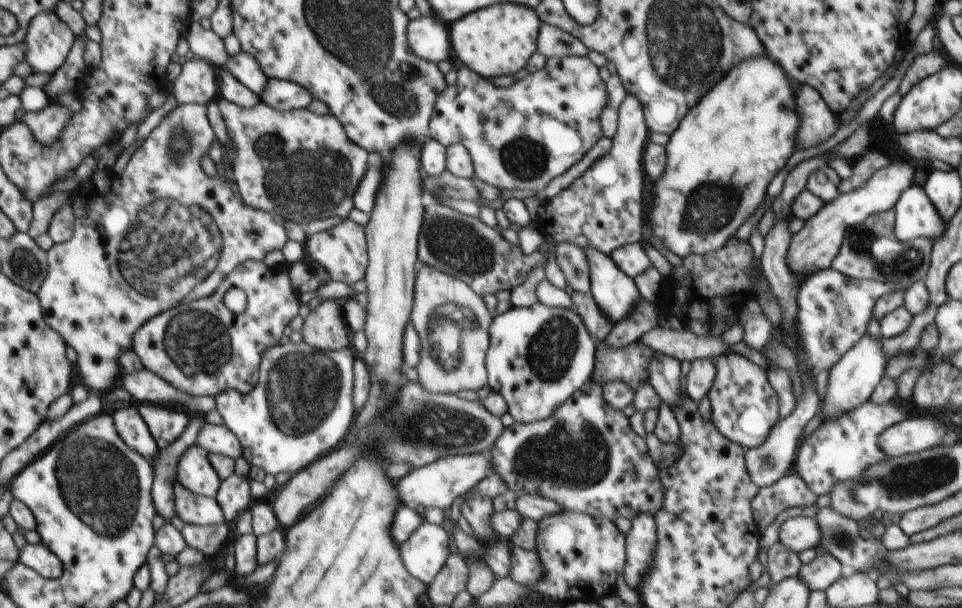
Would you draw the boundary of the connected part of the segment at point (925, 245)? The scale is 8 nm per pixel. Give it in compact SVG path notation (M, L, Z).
M894 209L871 215L868 221L848 228L844 234L843 244L832 260L831 269L855 280L876 280L879 282L900 284L905 291L914 282L925 281L930 268L932 241L918 237L910 242L900 242L894 236Z

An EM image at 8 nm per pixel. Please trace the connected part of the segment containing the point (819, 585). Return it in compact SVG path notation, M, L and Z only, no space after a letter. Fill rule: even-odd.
M830 554L816 556L810 564L803 564L800 568L800 580L804 580L809 590L826 591L830 584L834 584L843 576L841 563Z

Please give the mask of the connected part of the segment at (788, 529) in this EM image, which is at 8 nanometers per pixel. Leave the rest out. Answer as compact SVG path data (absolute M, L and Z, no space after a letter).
M798 516L784 520L779 528L779 540L786 548L796 553L809 548L816 549L816 544L820 542L820 530L816 518Z

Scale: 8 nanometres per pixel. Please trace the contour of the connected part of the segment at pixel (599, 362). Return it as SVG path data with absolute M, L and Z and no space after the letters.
M602 340L596 342L595 364L591 379L604 386L607 382L620 380L630 386L632 392L648 381L648 363L652 351L643 343L632 342L628 346L610 348Z

